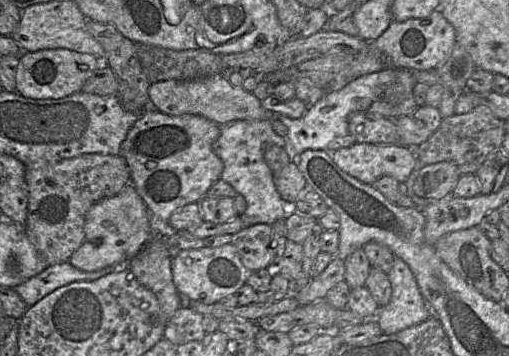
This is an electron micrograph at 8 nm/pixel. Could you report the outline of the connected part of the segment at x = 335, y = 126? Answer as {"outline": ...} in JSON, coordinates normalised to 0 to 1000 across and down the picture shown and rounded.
{"outline":[[[756,191],[713,211],[668,253],[640,258],[589,331],[572,334],[558,323],[544,323],[544,331],[564,357],[564,382],[583,435],[603,419],[640,421],[658,385],[686,376],[684,329],[694,315],[723,312],[760,331],[809,329],[819,303],[809,264],[817,233],[807,197]]]}

